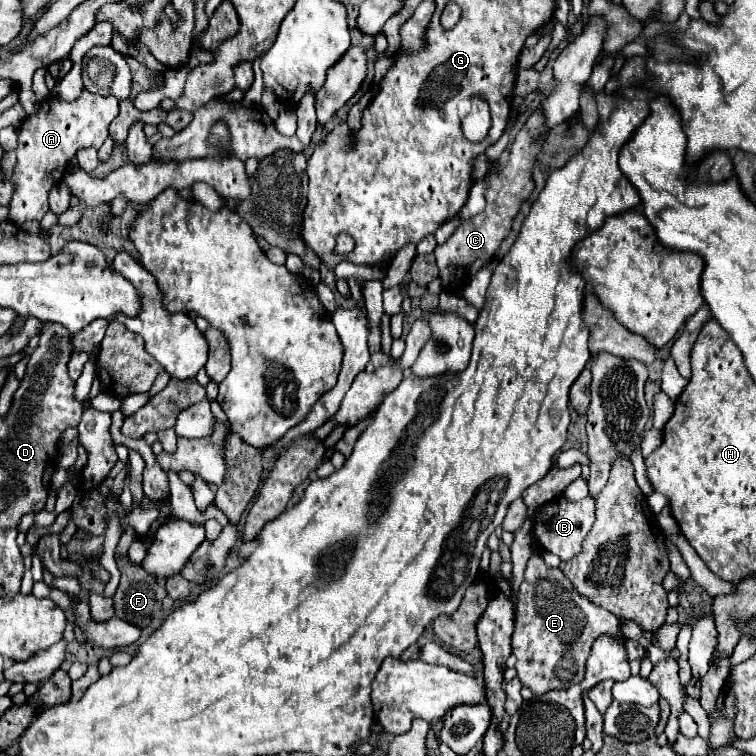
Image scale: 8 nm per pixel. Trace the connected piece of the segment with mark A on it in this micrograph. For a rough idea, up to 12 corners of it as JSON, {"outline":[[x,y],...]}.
{"outline":[[114,96],[50,98],[18,136],[10,220],[42,220],[82,148],[100,148]]}

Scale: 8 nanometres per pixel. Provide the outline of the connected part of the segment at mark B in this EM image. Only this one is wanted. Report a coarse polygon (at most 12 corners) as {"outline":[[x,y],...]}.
{"outline":[[594,498],[554,500],[534,518],[536,542],[570,560],[594,524]]}

